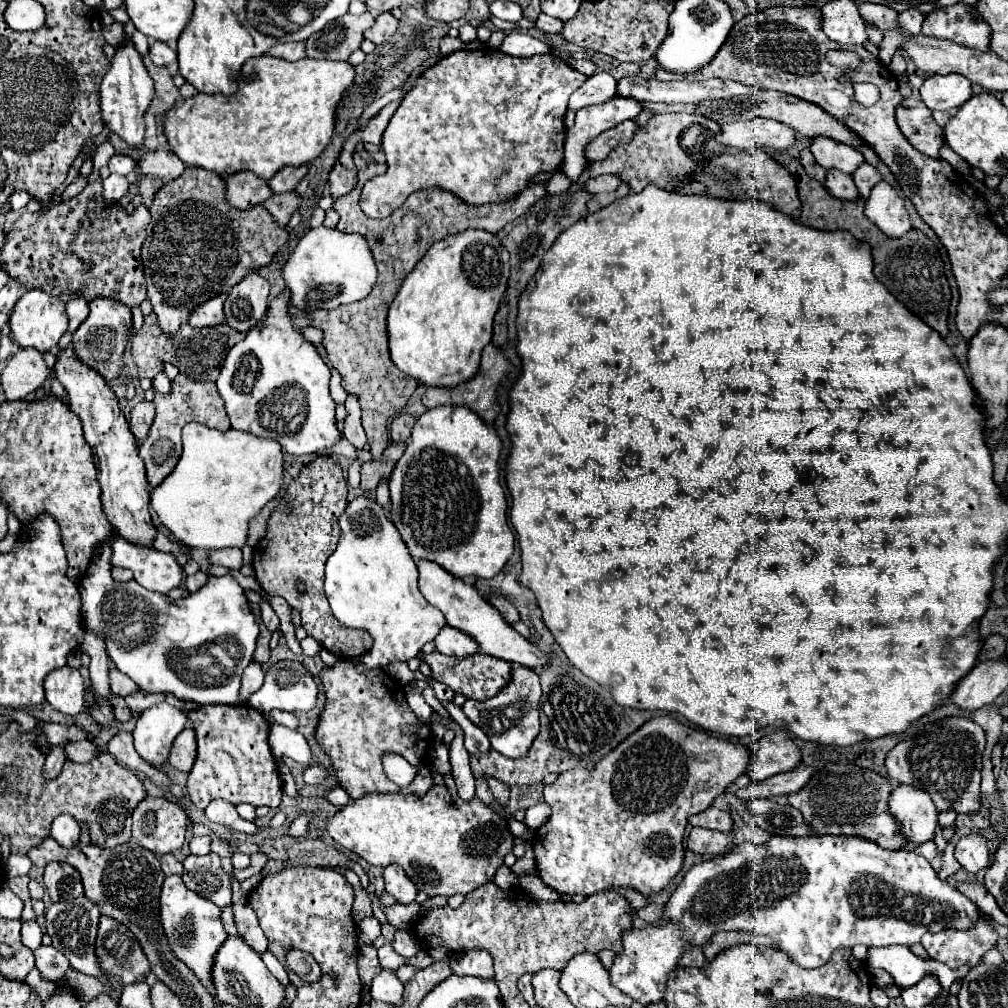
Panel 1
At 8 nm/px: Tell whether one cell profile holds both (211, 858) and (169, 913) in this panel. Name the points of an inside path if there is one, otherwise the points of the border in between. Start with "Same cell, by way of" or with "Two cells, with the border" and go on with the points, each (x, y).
Two cells, with the border (181, 875), (184, 885), (190, 891), (194, 891), (194, 893), (209, 899), (222, 908)

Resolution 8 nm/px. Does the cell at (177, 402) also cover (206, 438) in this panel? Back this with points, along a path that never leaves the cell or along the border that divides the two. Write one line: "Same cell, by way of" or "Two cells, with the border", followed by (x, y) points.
Two cells, with the border (177, 465), (183, 451), (181, 432), (188, 423), (198, 422), (200, 425), (205, 425), (210, 429), (217, 429), (218, 431), (227, 431), (231, 428)

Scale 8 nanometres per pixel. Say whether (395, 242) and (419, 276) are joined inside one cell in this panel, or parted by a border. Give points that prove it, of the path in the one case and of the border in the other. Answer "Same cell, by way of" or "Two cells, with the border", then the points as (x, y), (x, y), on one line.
Two cells, with the border (386, 320), (388, 309), (394, 297), (398, 294), (406, 275), (414, 269), (420, 259), (423, 259), (426, 251), (436, 241), (456, 235), (456, 233)

